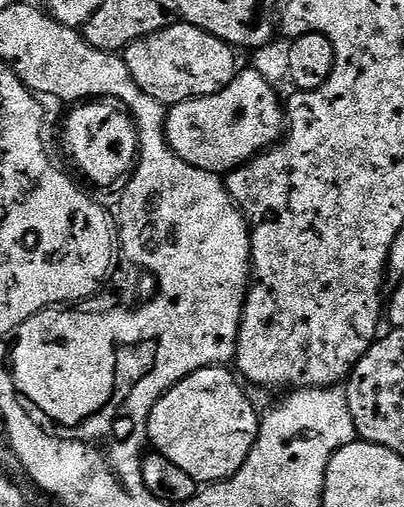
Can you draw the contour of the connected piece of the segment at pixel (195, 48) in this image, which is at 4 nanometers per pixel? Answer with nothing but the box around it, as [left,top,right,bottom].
[122,23,236,107]

